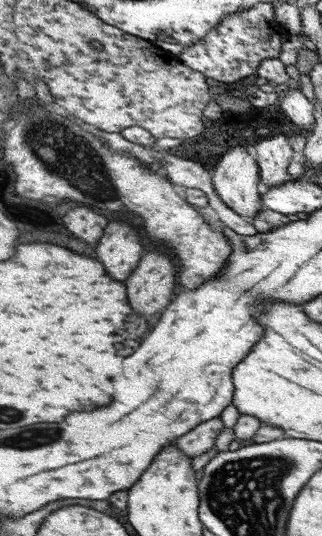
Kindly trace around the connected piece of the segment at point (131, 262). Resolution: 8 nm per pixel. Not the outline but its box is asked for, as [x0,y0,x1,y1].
[96,221,142,283]

